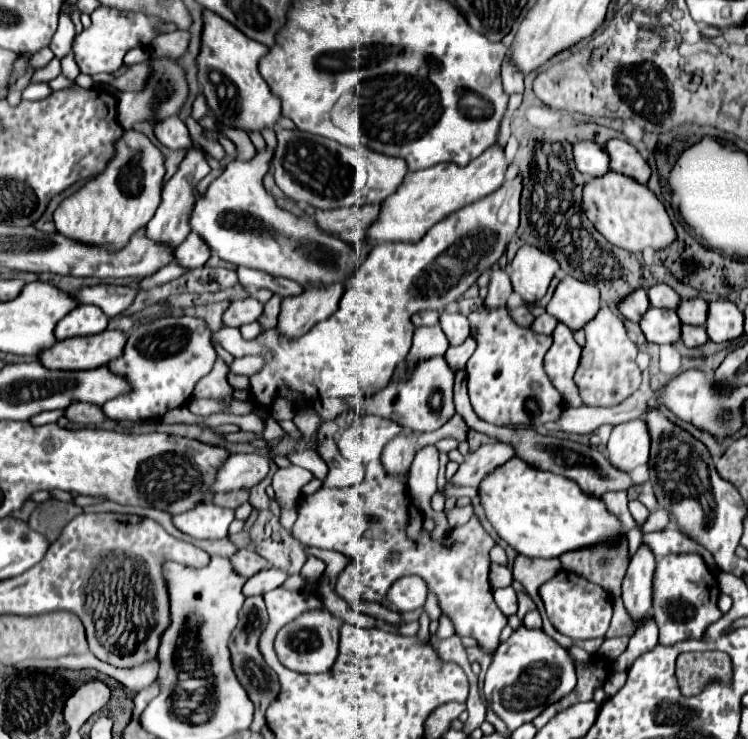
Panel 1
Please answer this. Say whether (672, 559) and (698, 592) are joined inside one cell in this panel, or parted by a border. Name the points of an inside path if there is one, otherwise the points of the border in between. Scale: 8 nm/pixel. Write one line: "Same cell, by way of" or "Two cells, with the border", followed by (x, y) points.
Same cell, by way of (688, 593)

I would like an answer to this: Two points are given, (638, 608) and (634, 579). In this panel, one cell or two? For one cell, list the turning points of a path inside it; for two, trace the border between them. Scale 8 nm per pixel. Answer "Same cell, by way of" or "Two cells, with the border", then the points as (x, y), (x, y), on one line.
Same cell, by way of (640, 598)

